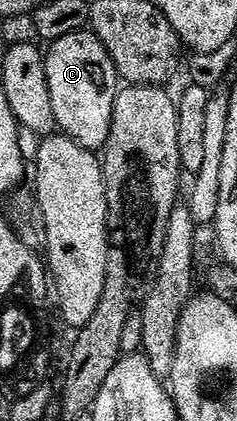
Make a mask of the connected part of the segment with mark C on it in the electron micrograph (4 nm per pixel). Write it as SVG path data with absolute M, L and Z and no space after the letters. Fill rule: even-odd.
M89 28L65 32L65 36L57 36L57 40L50 42L43 59L56 127L74 142L81 144L81 148L92 152L102 151L109 136L115 92L121 86L113 60L109 52L105 52L105 44L101 44L101 40L97 40Z

